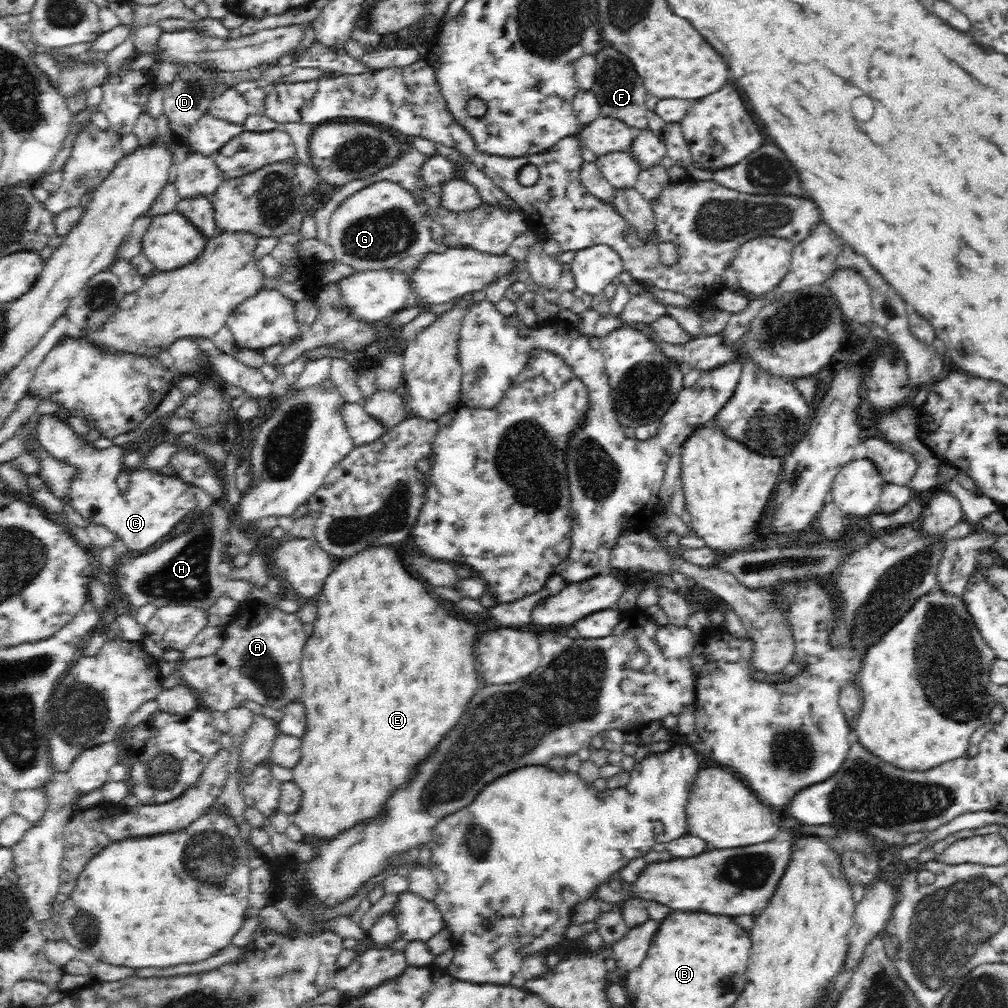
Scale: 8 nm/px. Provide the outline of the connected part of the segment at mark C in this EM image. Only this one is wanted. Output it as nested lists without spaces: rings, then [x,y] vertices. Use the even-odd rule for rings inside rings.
[[[52,414],[46,415],[42,416],[38,422],[37,441],[58,462],[67,464],[75,470],[69,478],[71,505],[87,522],[106,526],[124,542],[128,550],[141,551],[162,542],[176,524],[194,512],[198,502],[191,491],[190,483],[179,476],[167,476],[159,474],[156,470],[138,466],[137,470],[128,471],[130,484],[126,484],[126,488],[118,488],[116,479],[119,473],[124,471],[122,448],[110,445],[108,450],[100,450],[92,445],[92,441],[82,440],[80,432],[76,424],[69,419],[62,421]]]

